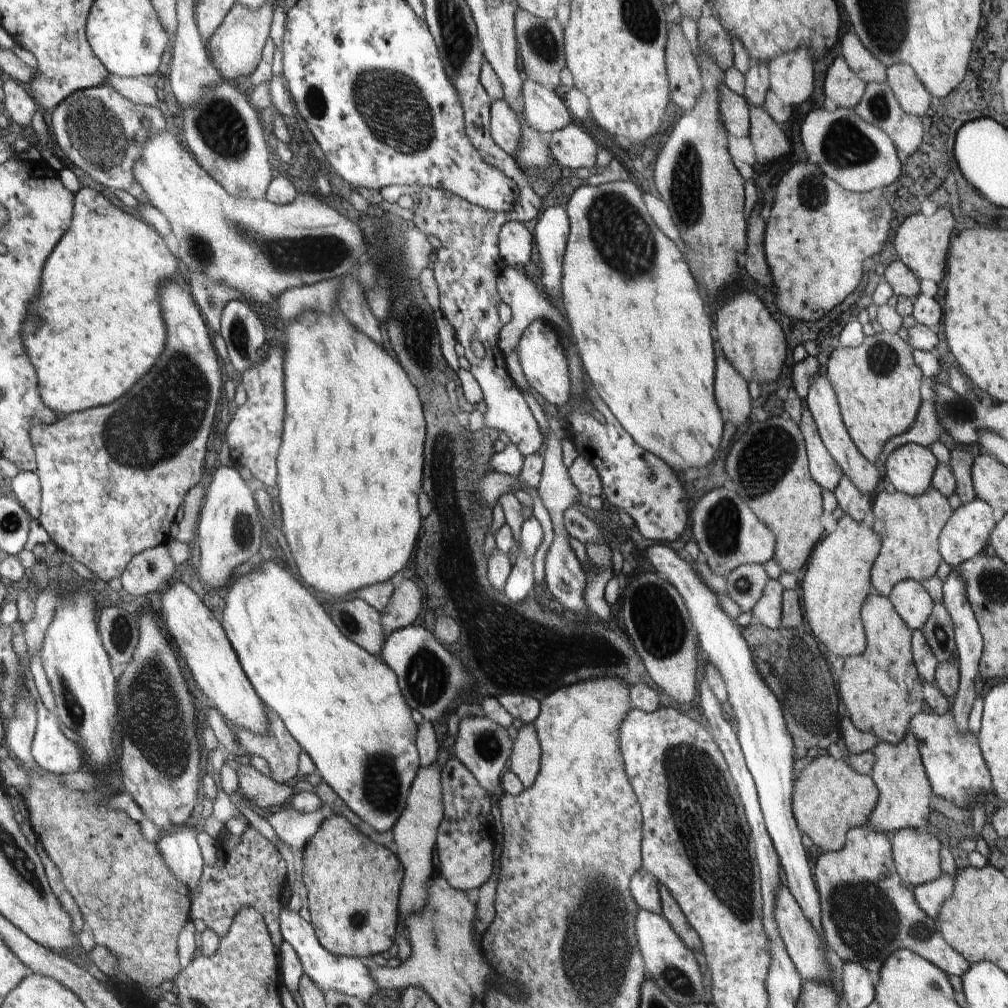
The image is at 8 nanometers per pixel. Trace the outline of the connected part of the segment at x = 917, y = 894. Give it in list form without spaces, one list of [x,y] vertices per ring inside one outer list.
[[[943,874],[941,878],[933,880],[933,882],[925,882],[921,886],[915,886],[913,890],[913,898],[917,908],[927,914],[929,918],[937,920],[937,912],[941,902],[945,902],[953,892],[953,878]]]

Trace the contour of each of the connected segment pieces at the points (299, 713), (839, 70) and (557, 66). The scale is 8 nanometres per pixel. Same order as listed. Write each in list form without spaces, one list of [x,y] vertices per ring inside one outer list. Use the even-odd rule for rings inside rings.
[[[265,562],[265,564],[257,564],[251,572],[247,572],[245,568],[239,572],[239,576],[233,576],[229,580],[229,584],[223,588],[221,592],[223,596],[223,618],[221,618],[221,630],[225,632],[225,638],[233,650],[233,654],[237,656],[237,662],[245,674],[245,678],[249,680],[251,688],[255,690],[255,694],[261,698],[261,702],[265,704],[265,708],[273,710],[273,714],[285,724],[287,732],[295,738],[295,742],[303,748],[303,752],[313,760],[315,768],[317,768],[317,776],[333,788],[333,792],[341,798],[341,802],[353,812],[357,814],[365,824],[369,824],[373,830],[377,830],[379,834],[389,832],[395,822],[399,820],[401,812],[405,810],[405,802],[411,790],[411,782],[419,770],[419,754],[417,754],[417,746],[415,746],[415,736],[417,736],[417,724],[411,720],[411,708],[405,704],[405,698],[397,686],[397,676],[395,672],[377,656],[365,652],[361,646],[353,644],[349,638],[345,638],[337,626],[331,622],[329,614],[323,612],[323,608],[317,604],[317,600],[313,598],[315,592],[311,592],[307,586],[301,586],[301,580],[289,576],[289,572],[285,572],[283,568],[275,566],[273,562]]]
[[[837,56],[829,66],[823,82],[823,96],[831,108],[853,110],[865,94],[865,82],[847,68],[845,60]]]
[[[523,10],[513,12],[515,18],[515,42],[517,42],[517,54],[519,64],[525,68],[527,80],[535,82],[537,88],[541,86],[545,92],[555,92],[559,86],[559,72],[565,68],[565,50],[563,50],[563,26],[559,24],[557,16],[553,18],[535,18]]]

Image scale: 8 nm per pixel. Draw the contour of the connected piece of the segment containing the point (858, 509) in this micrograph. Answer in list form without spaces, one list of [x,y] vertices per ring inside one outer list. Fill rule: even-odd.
[[[841,476],[839,484],[833,490],[837,508],[843,510],[843,514],[849,514],[855,522],[863,522],[863,518],[867,516],[867,512],[871,512],[869,506],[869,496],[867,494],[859,494],[859,490],[855,488],[855,484],[849,482],[849,476]]]

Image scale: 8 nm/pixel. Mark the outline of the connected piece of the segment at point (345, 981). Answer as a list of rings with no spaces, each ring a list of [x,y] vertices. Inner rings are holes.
[[[289,908],[281,910],[279,912],[279,928],[281,928],[283,942],[293,946],[293,950],[295,950],[299,962],[301,962],[303,976],[309,978],[311,984],[315,984],[323,994],[327,990],[333,990],[333,992],[339,992],[339,994],[345,994],[345,996],[351,996],[351,998],[359,998],[365,1004],[373,1002],[373,998],[377,994],[383,994],[379,990],[379,986],[373,982],[373,978],[369,976],[369,970],[359,962],[359,958],[341,958],[341,956],[335,956],[329,950],[325,950],[317,942],[313,926],[309,922],[305,922],[297,912],[291,912]]]

